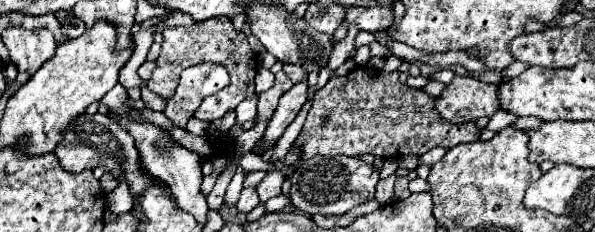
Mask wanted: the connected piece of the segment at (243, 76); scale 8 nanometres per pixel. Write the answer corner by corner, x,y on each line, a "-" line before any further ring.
212,17
212,19
206,19
206,21
196,21
190,27
174,27
174,29
166,27
162,31
162,35
164,35
162,53
156,59
154,75
148,81
148,89
150,91
158,93
164,99
170,99
174,95
174,89
178,87
180,73
186,67
192,67
196,63
212,61
212,63
220,63
220,65
224,65
228,69
228,73
232,77
232,83
226,89
222,89
222,97
220,95
206,97
200,103
200,107
194,111
196,119
210,123
214,119
224,117
228,111
234,111
240,101
256,97
254,75
258,71
258,55
248,45
246,35
242,31
236,31
234,25
232,25
232,21
228,17

